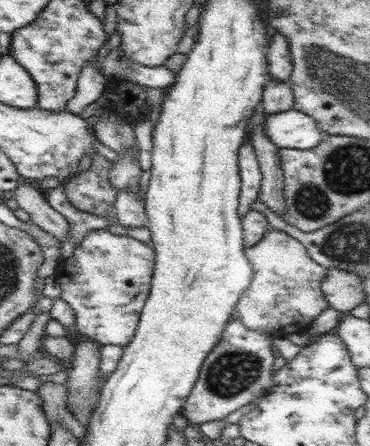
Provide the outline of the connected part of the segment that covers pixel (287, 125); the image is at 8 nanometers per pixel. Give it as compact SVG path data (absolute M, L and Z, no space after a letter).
M294 108L266 116L266 133L277 147L309 150L318 146L324 134L318 121Z

